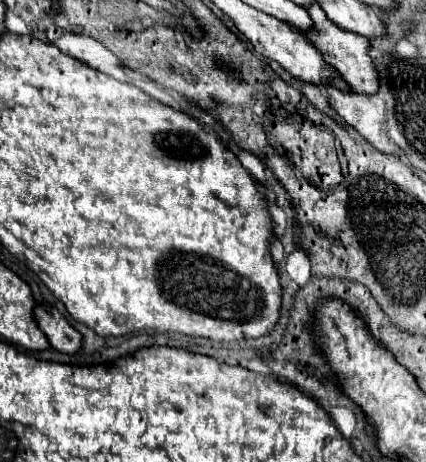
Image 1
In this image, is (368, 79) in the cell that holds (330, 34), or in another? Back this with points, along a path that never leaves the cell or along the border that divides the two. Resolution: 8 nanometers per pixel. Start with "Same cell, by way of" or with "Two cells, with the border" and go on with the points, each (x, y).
Same cell, by way of (359, 53)

